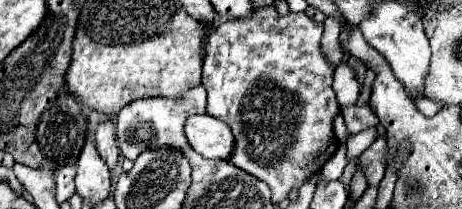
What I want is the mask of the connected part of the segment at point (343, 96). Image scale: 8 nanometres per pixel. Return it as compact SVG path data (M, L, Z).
M349 63L337 65L333 89L337 93L337 101L341 103L341 107L355 105L359 101L359 81L357 81L357 75Z

